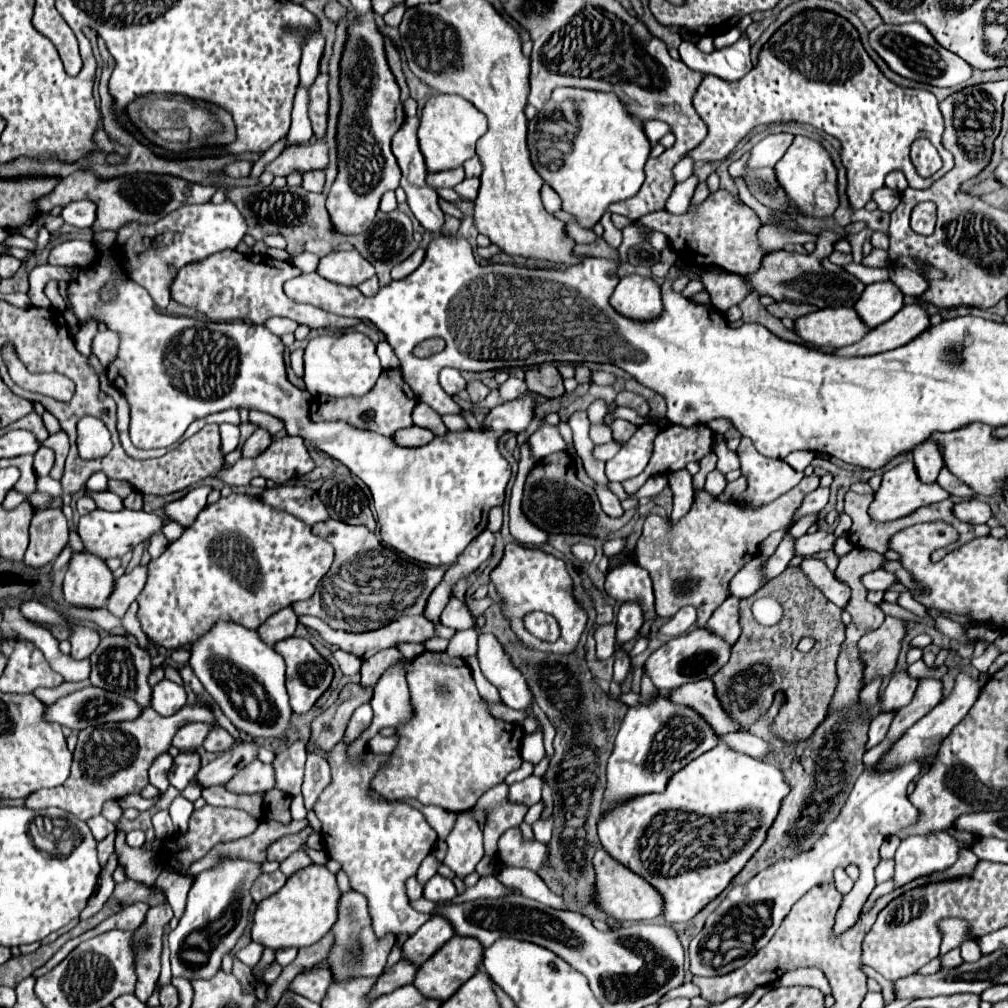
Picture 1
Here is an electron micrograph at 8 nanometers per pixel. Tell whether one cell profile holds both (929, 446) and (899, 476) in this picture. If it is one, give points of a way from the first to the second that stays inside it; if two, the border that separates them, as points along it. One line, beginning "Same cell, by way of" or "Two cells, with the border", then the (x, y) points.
Two cells, with the border (911, 457), (913, 458), (915, 470), (917, 471), (919, 480), (921, 480), (922, 483), (934, 484), (937, 481)

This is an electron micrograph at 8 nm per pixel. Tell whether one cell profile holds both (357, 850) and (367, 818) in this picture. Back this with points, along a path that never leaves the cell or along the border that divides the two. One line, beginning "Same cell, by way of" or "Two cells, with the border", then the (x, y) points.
Same cell, by way of (360, 834)

